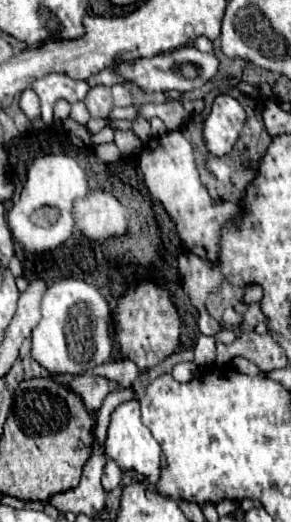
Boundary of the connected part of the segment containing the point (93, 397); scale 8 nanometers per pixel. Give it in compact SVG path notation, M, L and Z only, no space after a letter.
M76 375L70 383L70 389L76 391L82 401L84 401L84 407L92 413L92 411L98 411L104 397L112 391L118 389L116 381L108 381L106 377L82 377L82 375Z

